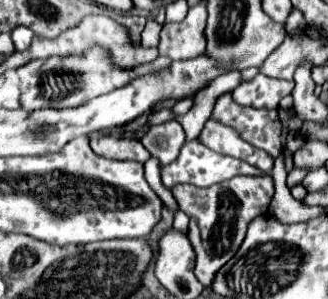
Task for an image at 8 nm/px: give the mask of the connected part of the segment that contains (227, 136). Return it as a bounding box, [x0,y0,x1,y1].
[199,119,273,171]

